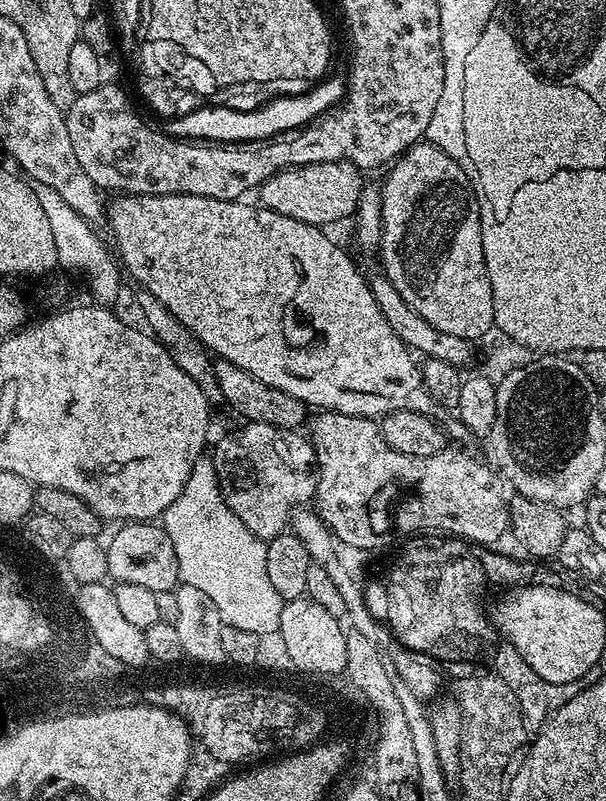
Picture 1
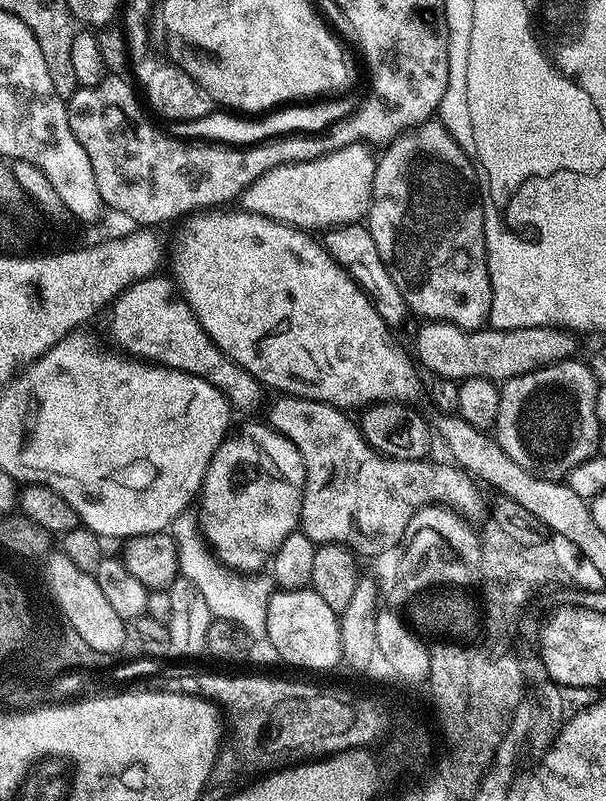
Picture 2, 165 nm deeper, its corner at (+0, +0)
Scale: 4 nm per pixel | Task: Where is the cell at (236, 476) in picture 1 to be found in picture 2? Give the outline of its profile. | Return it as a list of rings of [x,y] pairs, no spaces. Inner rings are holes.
[[[267,423],[244,424],[235,432],[236,429],[225,436],[223,442],[218,446],[218,450],[214,450],[214,458],[210,458],[210,466],[204,475],[204,484],[200,487],[198,497],[198,508],[200,504],[200,524],[198,523],[198,528],[211,549],[212,555],[225,567],[241,574],[256,574],[263,569],[260,568],[263,564],[265,567],[269,563],[271,556],[278,550],[278,546],[282,546],[282,542],[286,542],[288,535],[299,529],[302,494],[304,493],[304,463],[302,462],[302,454],[298,454],[294,442],[287,440],[280,432],[275,432]]]

